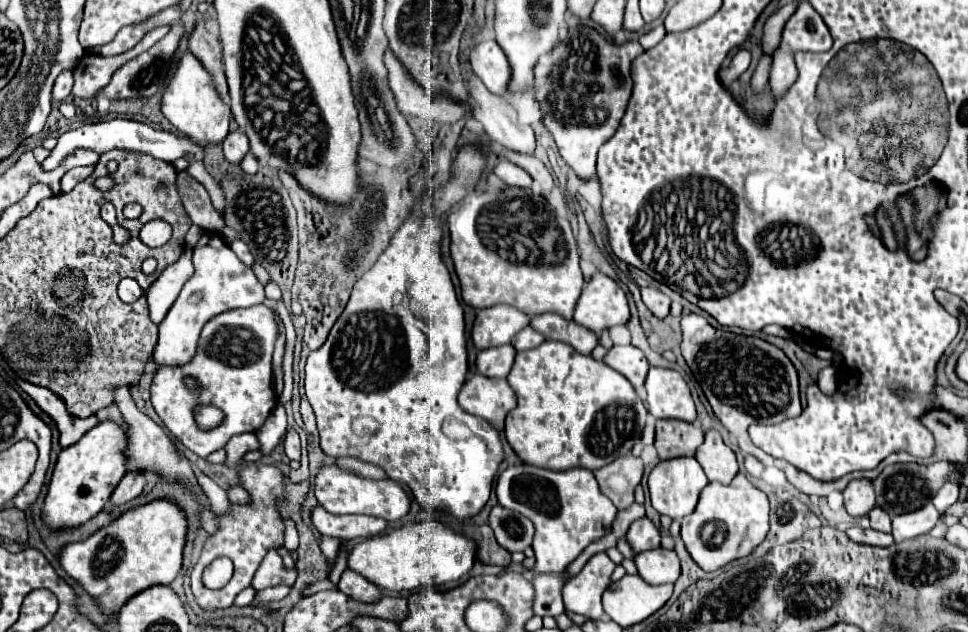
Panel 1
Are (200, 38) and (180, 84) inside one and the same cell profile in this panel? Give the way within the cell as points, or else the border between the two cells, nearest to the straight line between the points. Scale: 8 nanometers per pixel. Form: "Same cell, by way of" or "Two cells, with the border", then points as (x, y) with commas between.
Two cells, with the border (189, 49), (194, 53), (194, 56), (197, 56), (202, 61), (202, 64), (210, 71), (210, 74), (213, 74), (214, 86), (220, 93)

